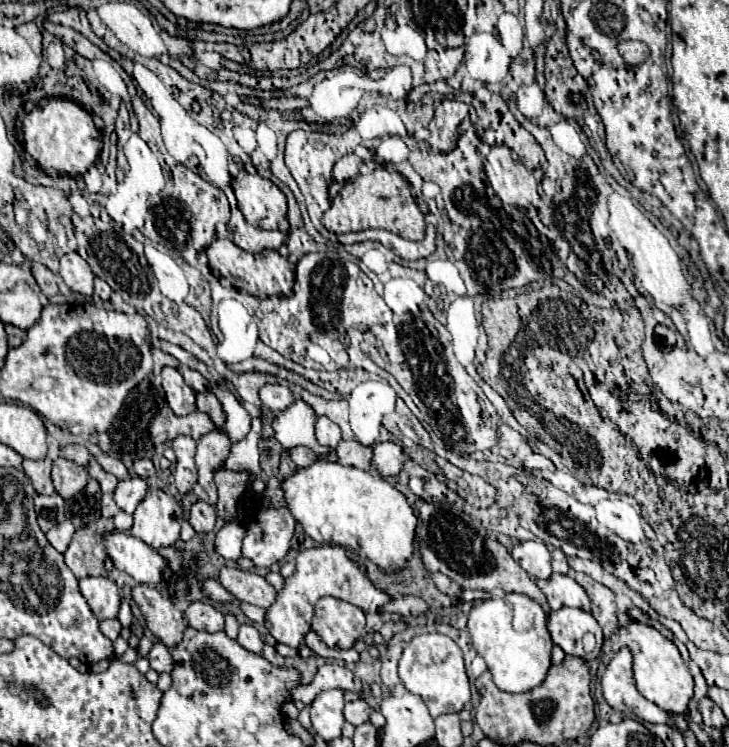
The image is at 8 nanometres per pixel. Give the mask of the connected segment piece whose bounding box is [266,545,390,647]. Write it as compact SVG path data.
M320 545L316 549L298 553L296 571L284 579L282 589L276 593L276 601L266 609L266 629L270 631L270 635L278 643L302 647L302 639L306 637L310 627L310 615L314 615L314 603L322 595L344 599L360 607L364 613L374 613L378 607L390 601L384 591L374 587L374 583L366 577L366 571L346 557L346 551L342 547Z

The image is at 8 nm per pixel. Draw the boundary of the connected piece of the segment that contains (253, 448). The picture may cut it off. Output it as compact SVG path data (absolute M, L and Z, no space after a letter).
M262 413L256 415L252 419L252 429L246 435L246 439L242 439L242 443L232 445L230 449L230 457L224 463L224 469L234 469L240 471L242 467L246 467L246 471L254 471L254 475L260 475L260 449L258 449L258 441L262 435L262 427L264 427L264 417Z

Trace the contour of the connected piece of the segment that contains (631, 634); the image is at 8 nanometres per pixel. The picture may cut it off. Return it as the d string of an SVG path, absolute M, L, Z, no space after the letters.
M628 619L626 625L618 627L612 637L612 653L620 651L622 647L628 647L634 657L634 681L636 689L640 695L644 695L648 701L656 703L668 713L680 713L684 715L688 709L688 701L692 699L692 689L694 689L694 679L690 675L688 665L680 657L678 647L666 639L658 629L650 627L648 623L640 623L634 619Z

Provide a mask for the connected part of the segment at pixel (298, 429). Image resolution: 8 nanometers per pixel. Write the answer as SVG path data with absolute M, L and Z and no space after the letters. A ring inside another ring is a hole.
M296 399L284 411L278 411L274 415L274 419L272 419L274 437L284 449L304 445L304 447L310 447L318 455L318 459L336 461L338 459L336 451L330 447L322 447L316 441L316 435L314 435L316 419L318 417L316 417L314 409L308 403L304 403L302 399Z

